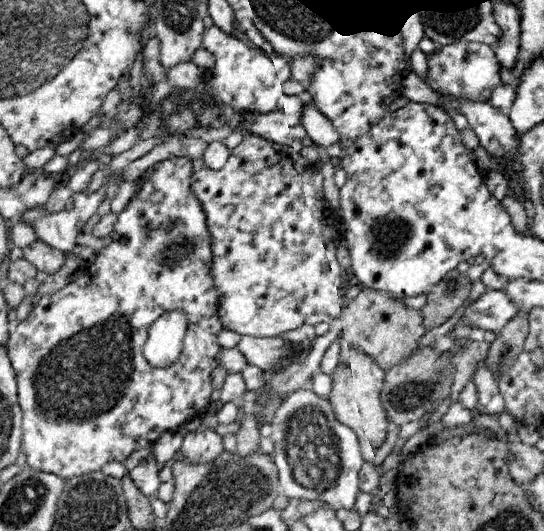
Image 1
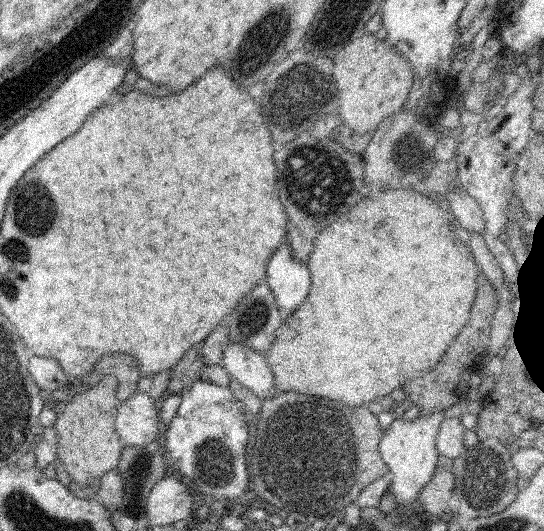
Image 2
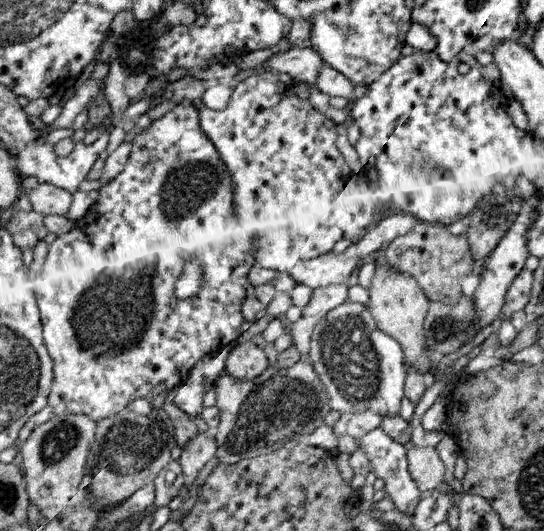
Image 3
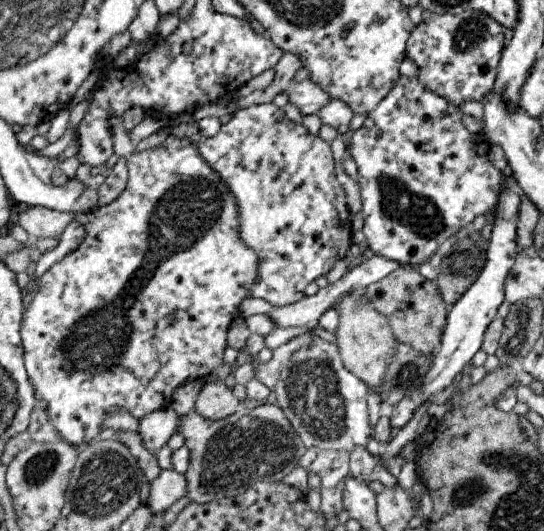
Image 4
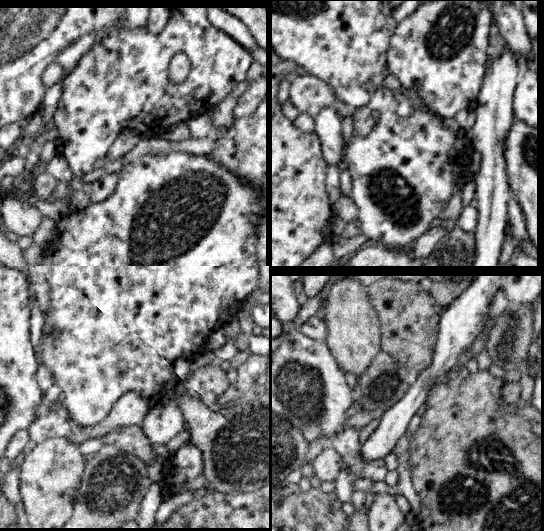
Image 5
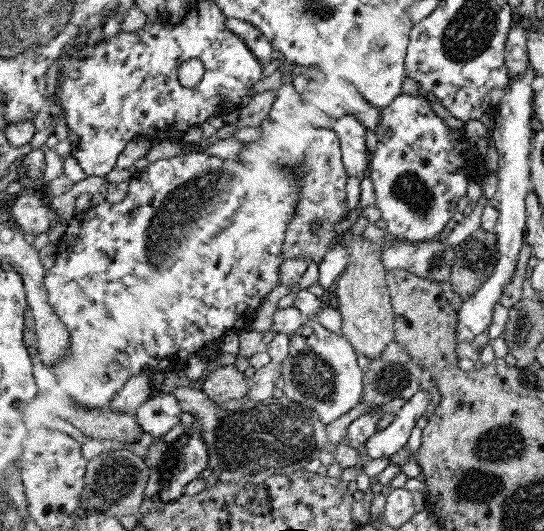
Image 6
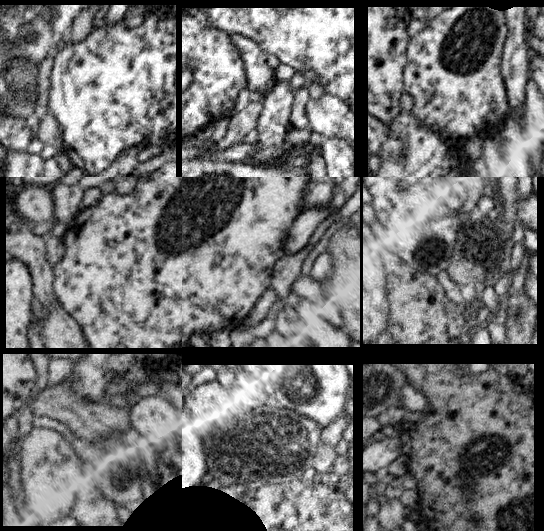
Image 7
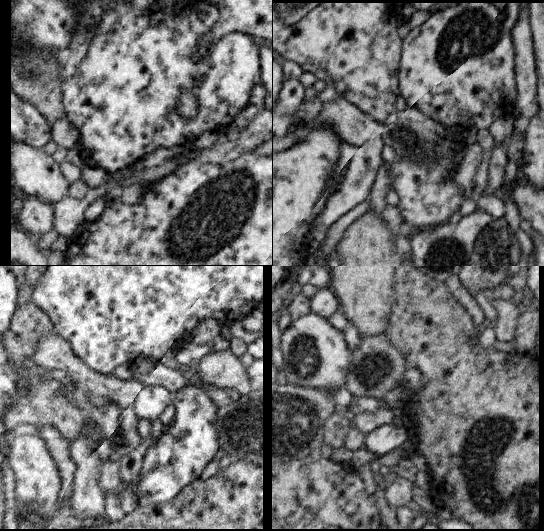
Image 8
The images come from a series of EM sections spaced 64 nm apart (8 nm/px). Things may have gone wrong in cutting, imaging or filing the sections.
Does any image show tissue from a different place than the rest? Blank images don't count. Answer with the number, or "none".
2

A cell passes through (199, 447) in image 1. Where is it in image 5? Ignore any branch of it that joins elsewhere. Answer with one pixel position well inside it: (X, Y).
(208, 384)

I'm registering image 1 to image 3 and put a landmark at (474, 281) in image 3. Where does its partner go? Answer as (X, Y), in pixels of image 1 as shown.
(430, 351)

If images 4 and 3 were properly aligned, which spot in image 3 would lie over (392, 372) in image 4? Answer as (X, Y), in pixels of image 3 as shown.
(423, 327)

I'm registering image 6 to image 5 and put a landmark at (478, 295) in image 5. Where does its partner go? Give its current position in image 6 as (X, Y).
(492, 286)

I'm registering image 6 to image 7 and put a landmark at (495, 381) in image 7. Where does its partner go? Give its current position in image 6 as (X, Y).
(504, 371)

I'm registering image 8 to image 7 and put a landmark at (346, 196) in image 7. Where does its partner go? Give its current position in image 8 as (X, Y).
(363, 192)

